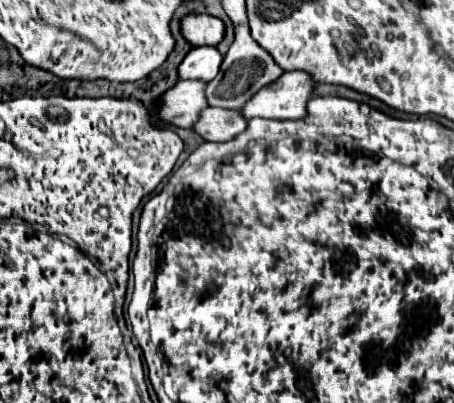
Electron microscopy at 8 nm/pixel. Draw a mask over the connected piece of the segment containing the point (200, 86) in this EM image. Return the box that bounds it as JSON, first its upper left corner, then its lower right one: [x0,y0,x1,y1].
[159,81,209,127]

